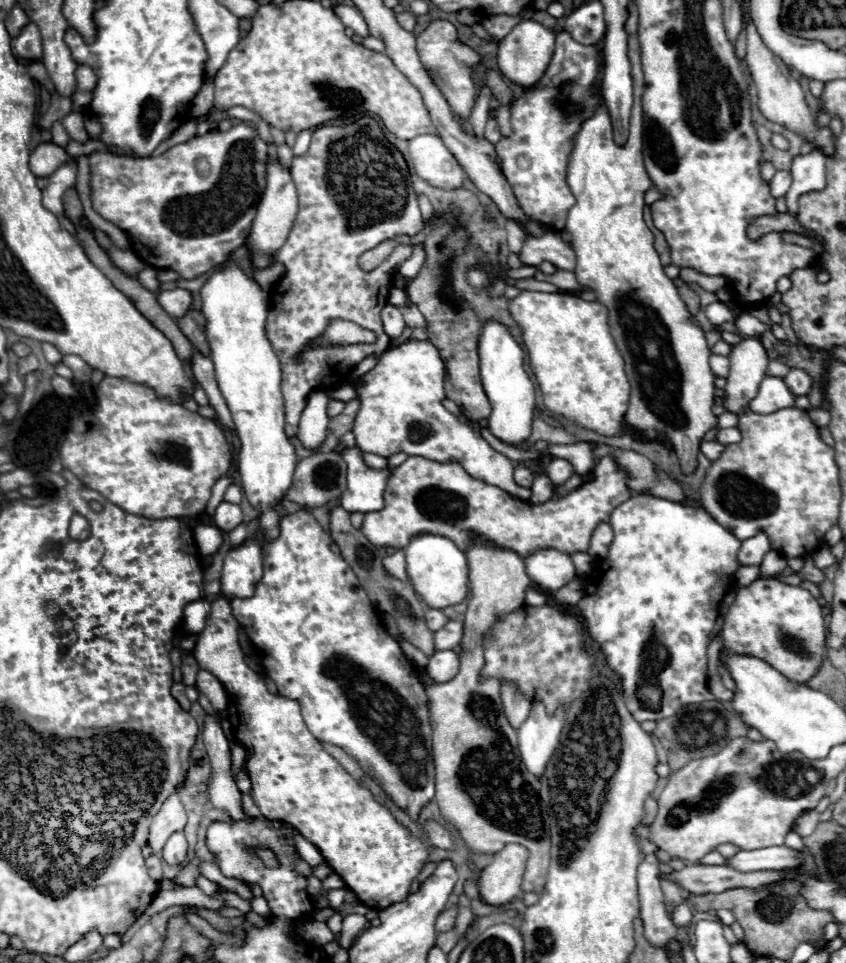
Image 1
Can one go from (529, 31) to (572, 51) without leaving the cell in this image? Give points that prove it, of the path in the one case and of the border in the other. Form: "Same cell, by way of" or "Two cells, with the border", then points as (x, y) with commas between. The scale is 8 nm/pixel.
Two cells, with the border (520, 90), (532, 88), (546, 73), (548, 64), (554, 55), (555, 31)

